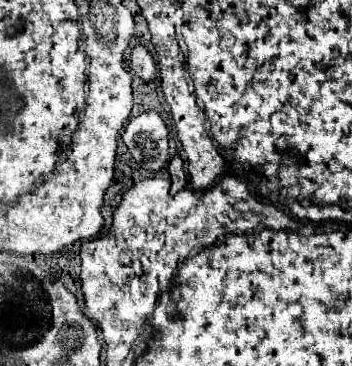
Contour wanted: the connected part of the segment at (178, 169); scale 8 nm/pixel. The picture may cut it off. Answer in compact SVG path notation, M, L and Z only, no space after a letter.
M174 154L168 162L168 172L170 172L170 178L172 178L172 188L170 188L170 194L176 194L178 190L182 190L186 186L186 174L184 174L184 162L178 154Z

